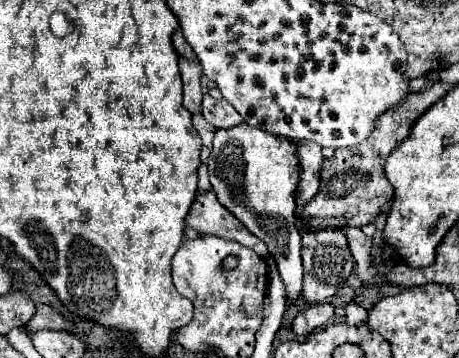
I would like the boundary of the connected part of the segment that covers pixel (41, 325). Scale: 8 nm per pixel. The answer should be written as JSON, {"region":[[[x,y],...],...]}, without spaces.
{"region":[[[41,305],[35,313],[35,317],[27,323],[29,331],[39,331],[39,329],[71,329],[71,321],[63,319],[61,315],[57,315],[49,305]]]}

